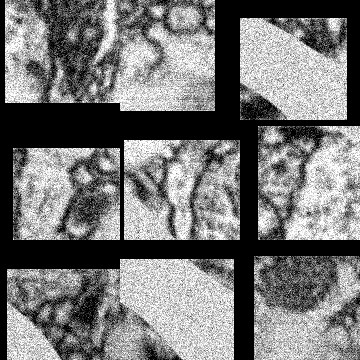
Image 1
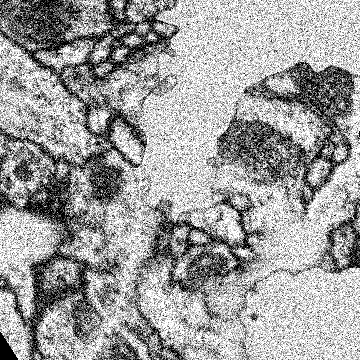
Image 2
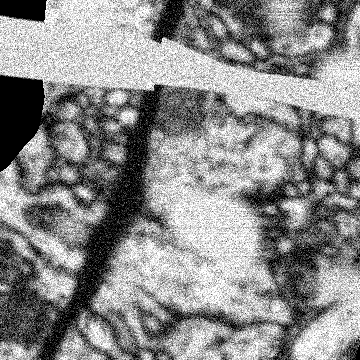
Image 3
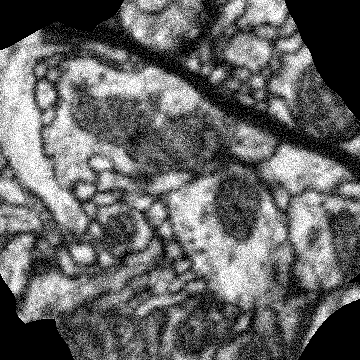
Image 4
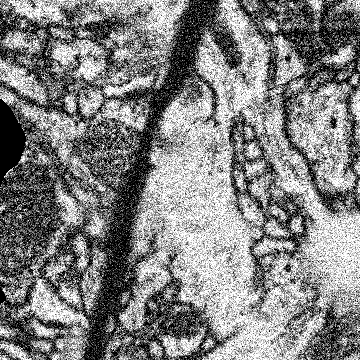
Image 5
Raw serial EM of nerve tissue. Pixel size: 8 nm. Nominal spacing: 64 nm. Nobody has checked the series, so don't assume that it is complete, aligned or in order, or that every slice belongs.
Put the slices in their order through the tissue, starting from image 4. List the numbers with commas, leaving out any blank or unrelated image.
4, 2, 1, 5, 3

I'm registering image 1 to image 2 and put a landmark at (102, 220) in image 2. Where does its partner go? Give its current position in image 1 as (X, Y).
(322, 40)

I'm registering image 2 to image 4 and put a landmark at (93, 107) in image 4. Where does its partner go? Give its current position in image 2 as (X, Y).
(273, 147)

